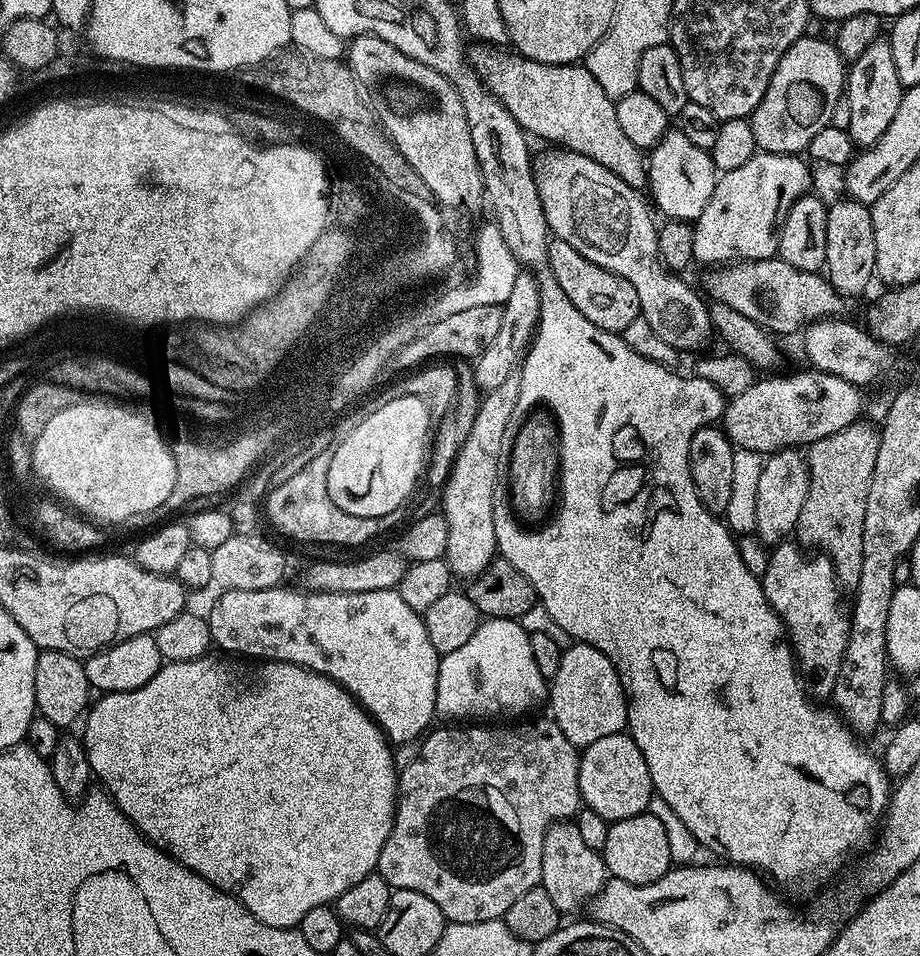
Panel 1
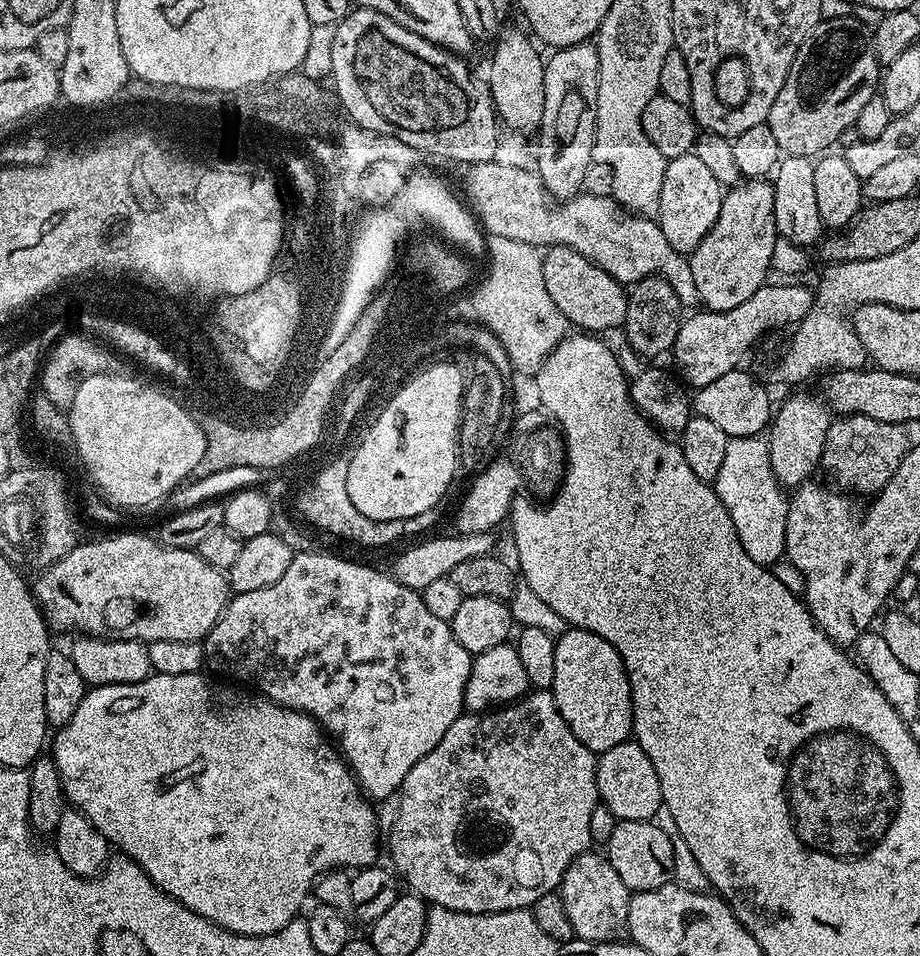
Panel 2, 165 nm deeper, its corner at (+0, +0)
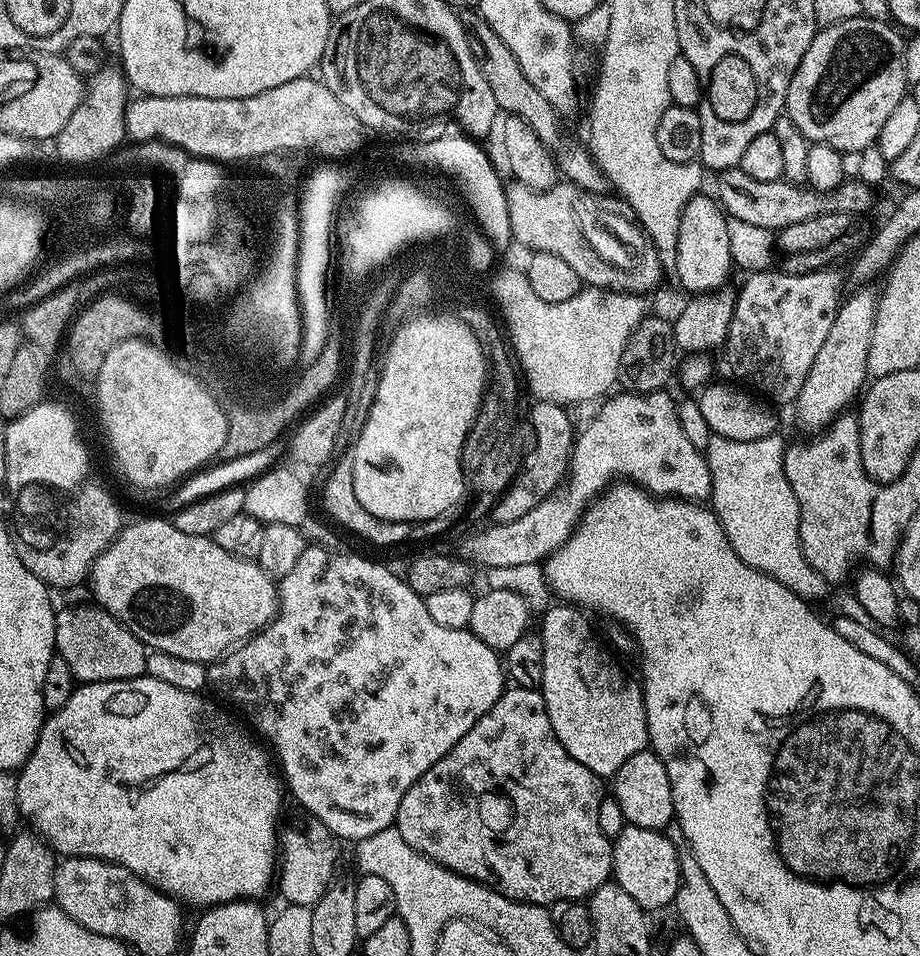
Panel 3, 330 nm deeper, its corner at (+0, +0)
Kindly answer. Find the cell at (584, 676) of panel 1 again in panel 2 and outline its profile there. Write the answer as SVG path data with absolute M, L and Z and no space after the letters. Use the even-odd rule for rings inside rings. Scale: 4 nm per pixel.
M574 627L557 635L555 641L554 682L550 691L574 738L597 754L625 743L632 736L632 695L618 650L606 638Z

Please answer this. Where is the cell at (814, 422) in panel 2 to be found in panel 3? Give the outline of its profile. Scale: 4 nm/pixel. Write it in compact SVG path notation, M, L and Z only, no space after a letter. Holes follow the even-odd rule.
M860 286L852 297L845 299L831 323L826 342L819 347L814 364L806 375L801 392L794 401L796 416L808 428L823 430L845 411L852 399L861 395L868 375L870 358L870 338L874 335L874 322L878 307L878 292L872 286ZM861 387L861 388L860 388Z

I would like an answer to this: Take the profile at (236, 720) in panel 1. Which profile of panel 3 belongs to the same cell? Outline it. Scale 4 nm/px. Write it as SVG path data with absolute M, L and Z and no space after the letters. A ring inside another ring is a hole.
M147 674L133 680L81 683L70 694L70 702L51 713L41 726L38 742L30 758L15 777L15 807L20 807L21 814L33 824L31 827L39 833L44 843L61 857L89 856L95 860L106 860L109 864L121 864L177 901L193 900L196 904L204 904L200 906L211 906L241 898L259 897L258 894L267 886L268 879L271 876L273 879L278 864L276 819L280 816L282 780L274 771L269 753L263 747L260 749L218 705L211 704L206 697L207 695L198 692L178 690L178 686L158 682L158 678L150 678Z

